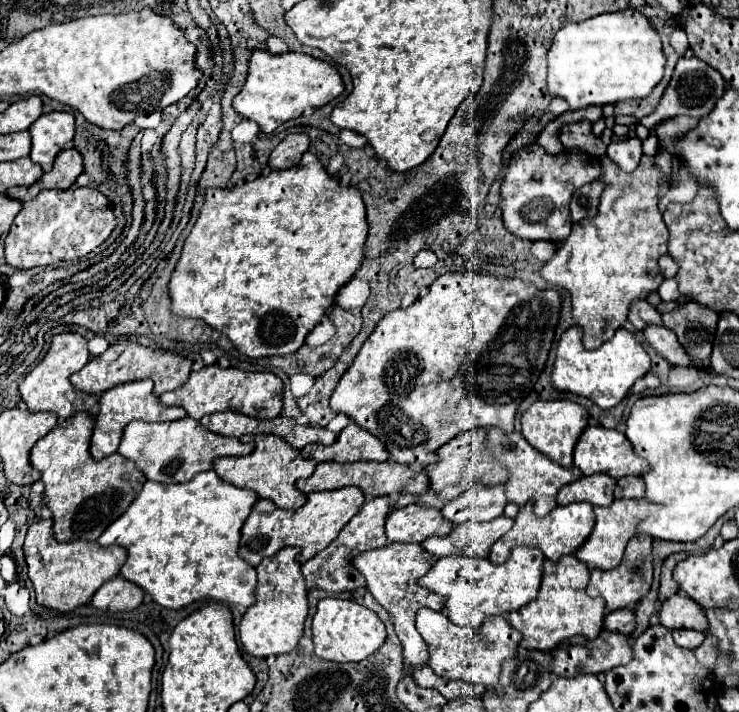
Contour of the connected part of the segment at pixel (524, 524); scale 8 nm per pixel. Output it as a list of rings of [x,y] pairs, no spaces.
[[[574,502],[574,504],[568,504],[568,506],[556,506],[548,516],[544,518],[538,518],[532,510],[532,504],[524,504],[516,516],[516,522],[512,526],[512,530],[508,530],[494,546],[492,546],[492,552],[490,552],[490,560],[494,564],[502,564],[514,546],[534,546],[534,548],[540,548],[544,552],[544,556],[548,560],[560,560],[560,556],[564,554],[574,554],[590,536],[592,528],[594,528],[594,522],[596,522],[596,516],[594,516],[594,510],[592,510],[592,504],[586,504],[586,502]]]

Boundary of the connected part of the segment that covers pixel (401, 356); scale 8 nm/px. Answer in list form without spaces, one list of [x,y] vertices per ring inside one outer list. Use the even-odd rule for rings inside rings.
[[[474,270],[446,272],[414,304],[392,310],[378,322],[374,334],[370,334],[352,366],[340,378],[330,398],[330,408],[348,414],[358,426],[378,436],[396,462],[434,464],[438,460],[436,450],[464,430],[477,427],[514,430],[516,410],[546,366],[558,320],[560,294],[552,288],[542,290],[520,278],[494,278]],[[464,362],[466,372],[460,372]],[[428,416],[426,426],[422,422]]]

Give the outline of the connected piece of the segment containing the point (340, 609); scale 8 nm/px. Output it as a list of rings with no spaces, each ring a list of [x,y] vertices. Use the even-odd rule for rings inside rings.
[[[324,598],[318,602],[318,610],[312,620],[314,650],[316,656],[330,662],[360,662],[374,654],[386,640],[384,622],[376,612],[360,606],[354,600]]]

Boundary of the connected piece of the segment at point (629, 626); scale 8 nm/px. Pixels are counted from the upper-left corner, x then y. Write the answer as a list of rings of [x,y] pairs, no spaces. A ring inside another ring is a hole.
[[[628,608],[614,610],[604,618],[604,628],[630,636],[634,632],[634,628],[636,628],[636,614],[632,610],[628,610]]]

